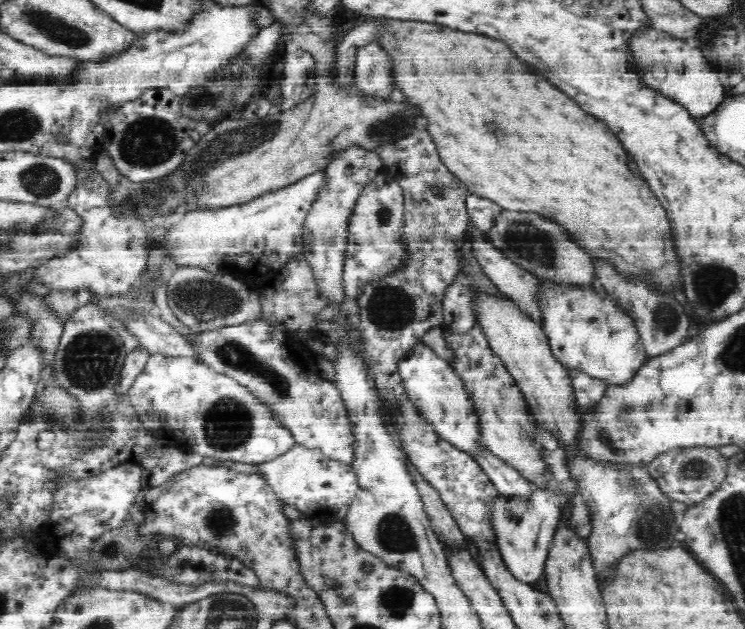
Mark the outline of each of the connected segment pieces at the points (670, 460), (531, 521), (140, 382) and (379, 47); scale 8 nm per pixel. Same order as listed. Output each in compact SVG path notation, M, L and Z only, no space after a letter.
M682 446L670 448L656 454L647 465L647 469L661 485L674 502L686 505L686 508L695 507L704 500L709 499L720 488L729 468L728 460L714 446Z
M559 488L556 490L537 489L531 501L502 495L498 497L493 516L497 546L501 550L500 555L507 569L518 580L532 584L544 576L550 547L571 502L572 492L564 492Z
M149 355L144 370L134 381L128 397L148 430L158 432L165 440L177 436L180 442L185 442L186 447L201 456L256 464L286 454L297 443L292 431L275 416L270 405L256 396L246 385L216 372L208 363L190 358Z
M380 41L368 44L357 52L355 84L368 94L391 95L394 90L394 63Z

